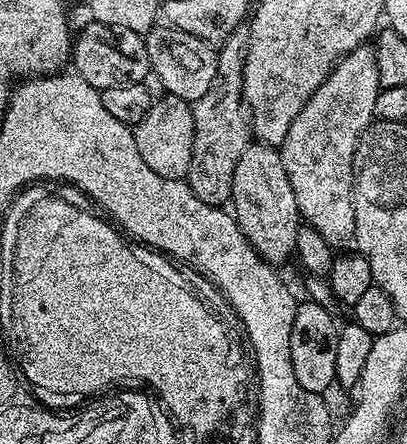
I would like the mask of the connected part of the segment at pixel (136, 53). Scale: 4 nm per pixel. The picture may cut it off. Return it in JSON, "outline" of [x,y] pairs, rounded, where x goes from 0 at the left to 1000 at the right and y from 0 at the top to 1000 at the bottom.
{"outline":[[[231,45],[216,52],[216,59],[179,86],[172,137],[179,142],[182,164],[197,167],[238,205],[278,198],[278,189],[359,187],[373,155],[354,79],[273,65],[270,59]]]}

